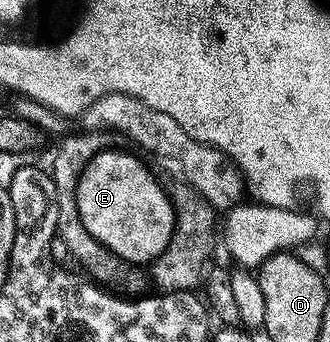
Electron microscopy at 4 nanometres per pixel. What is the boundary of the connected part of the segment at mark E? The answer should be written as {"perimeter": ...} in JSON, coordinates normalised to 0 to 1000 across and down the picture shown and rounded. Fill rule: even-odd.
{"perimeter":[[[336,436],[306,442],[291,459],[267,471],[242,529],[230,541],[230,599],[242,623],[242,646],[255,670],[291,705],[303,705],[339,740],[364,754],[385,757],[409,775],[455,775],[470,757],[497,740],[509,705],[527,678],[527,602],[515,596],[515,579],[503,573],[503,550],[488,532],[467,526],[467,512],[406,453],[382,442]]]}

